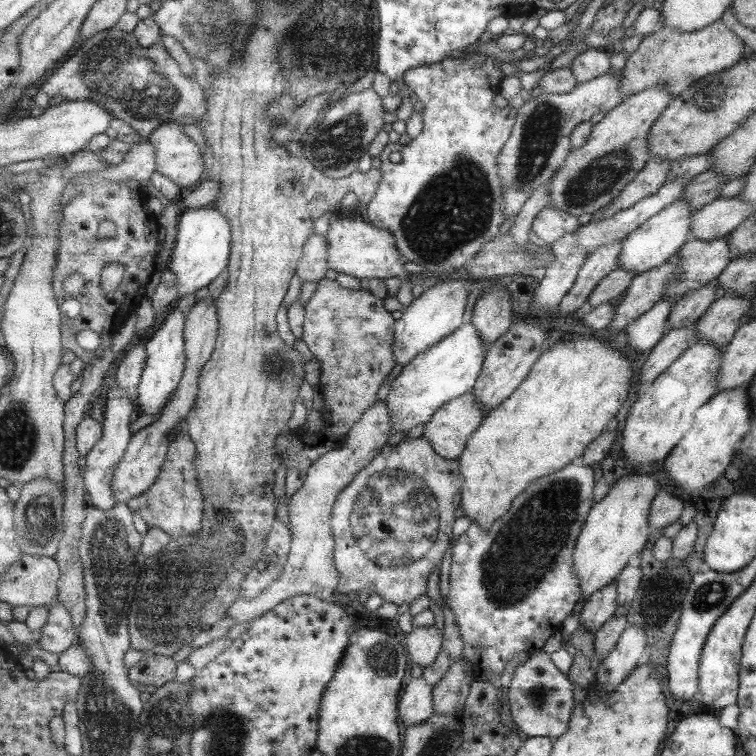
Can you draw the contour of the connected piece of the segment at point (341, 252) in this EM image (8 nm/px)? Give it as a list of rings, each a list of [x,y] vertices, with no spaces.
[[[337,218],[329,224],[328,233],[325,236],[328,241],[327,260],[330,269],[358,280],[406,278],[404,264],[400,260],[401,250],[397,246],[397,241],[394,240],[394,234],[388,232],[386,228],[378,228],[369,219],[362,222],[362,218]]]

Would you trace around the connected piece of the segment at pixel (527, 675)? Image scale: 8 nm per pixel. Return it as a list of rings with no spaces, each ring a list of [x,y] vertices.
[[[543,650],[531,653],[530,657],[516,667],[507,691],[512,720],[526,736],[546,736],[553,743],[564,735],[573,718],[576,706],[572,693],[573,683],[568,674],[562,673]]]

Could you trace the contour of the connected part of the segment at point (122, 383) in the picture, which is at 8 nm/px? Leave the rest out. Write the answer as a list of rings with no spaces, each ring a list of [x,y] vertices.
[[[136,342],[127,348],[127,355],[116,372],[117,386],[122,390],[136,390],[147,362],[146,344]]]

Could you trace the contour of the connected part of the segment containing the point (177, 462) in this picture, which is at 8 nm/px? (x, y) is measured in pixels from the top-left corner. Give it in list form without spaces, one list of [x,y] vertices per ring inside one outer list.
[[[180,429],[176,438],[170,442],[166,460],[160,475],[152,487],[140,496],[130,498],[127,505],[134,513],[140,515],[148,528],[160,528],[171,539],[177,540],[193,533],[201,533],[202,516],[205,508],[205,497],[197,480],[197,469],[194,460],[197,458],[197,445],[188,432]]]

